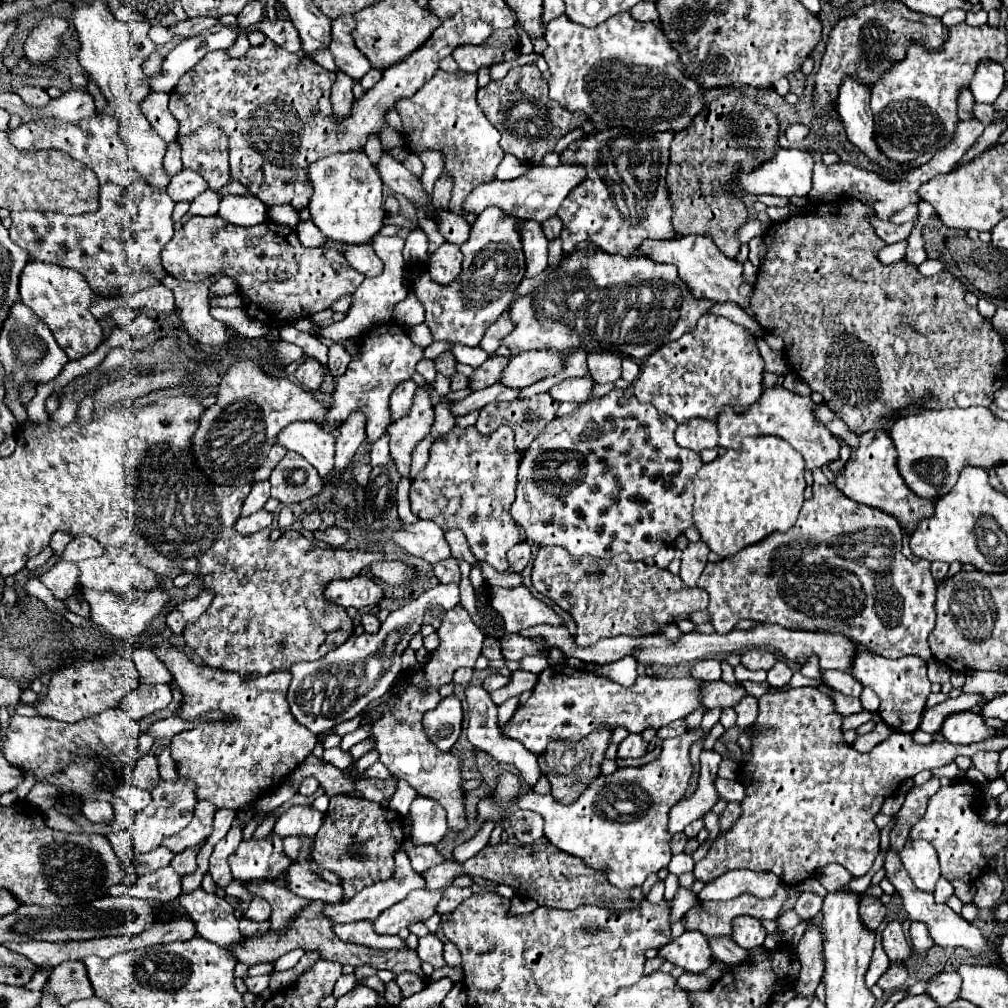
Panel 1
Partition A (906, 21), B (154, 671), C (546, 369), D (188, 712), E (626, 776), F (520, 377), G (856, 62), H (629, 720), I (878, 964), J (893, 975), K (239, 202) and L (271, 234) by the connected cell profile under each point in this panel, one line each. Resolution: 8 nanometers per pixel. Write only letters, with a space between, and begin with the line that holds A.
A G
B
C F
D
E
H
I
J
K
L

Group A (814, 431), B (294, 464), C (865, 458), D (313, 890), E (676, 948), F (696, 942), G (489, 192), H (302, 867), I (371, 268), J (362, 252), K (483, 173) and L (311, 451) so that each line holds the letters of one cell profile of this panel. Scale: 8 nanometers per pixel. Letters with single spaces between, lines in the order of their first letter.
A
B
C
D H
E F
G
I J
K
L

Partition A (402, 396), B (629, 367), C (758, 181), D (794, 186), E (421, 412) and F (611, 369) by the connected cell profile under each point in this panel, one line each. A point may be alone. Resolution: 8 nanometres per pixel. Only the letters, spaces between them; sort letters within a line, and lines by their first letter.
A
B
C D
E
F

